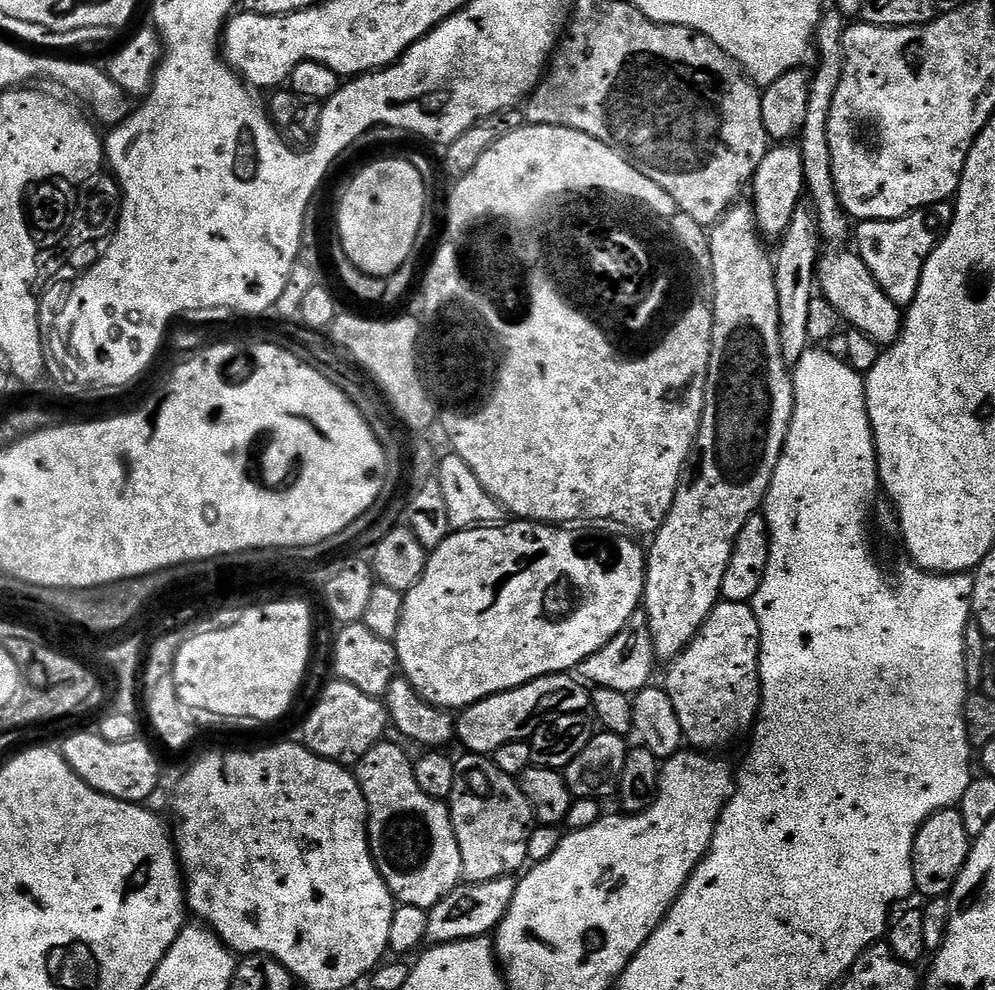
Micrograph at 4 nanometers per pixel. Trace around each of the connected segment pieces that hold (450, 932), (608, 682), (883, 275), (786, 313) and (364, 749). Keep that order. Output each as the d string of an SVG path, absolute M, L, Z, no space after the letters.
M503 876L477 884L462 882L457 888L444 895L435 906L427 909L427 943L449 944L495 933L506 918L506 910L510 910L510 902L514 902L517 883L516 876Z
M638 610L628 619L626 626L622 626L622 630L618 630L618 634L614 634L614 638L606 642L606 646L602 646L602 650L590 654L590 658L578 665L578 676L585 685L593 689L618 690L632 696L653 683L652 675L655 674L656 667L658 661L654 642L650 638L648 616L643 610Z
M951 203L931 204L928 208L919 208L909 216L897 220L862 220L855 225L855 251L866 262L866 270L874 274L878 286L902 310L914 302L918 294L918 282L930 254L938 243L938 234L948 231L954 211Z
M801 199L800 205L794 210L794 218L790 218L790 226L783 236L779 237L778 244L780 244L780 249L774 252L774 286L778 290L778 322L782 338L782 358L789 366L795 366L798 358L802 358L802 354L806 354L806 350L812 344L809 333L810 302L818 288L818 261L822 255L820 223L816 221L816 211L811 200Z
M333 679L331 683L321 690L316 705L304 720L302 743L324 760L355 766L375 744L385 739L390 728L388 710L384 707L383 699L362 694L362 690L358 690L358 686L350 686L350 682Z

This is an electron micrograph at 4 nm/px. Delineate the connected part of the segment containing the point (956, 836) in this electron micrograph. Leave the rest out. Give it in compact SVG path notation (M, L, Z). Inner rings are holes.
M959 807L943 808L930 818L918 830L912 843L912 873L916 883L915 891L921 892L924 898L933 896L948 896L954 882L958 882L958 874L968 861L972 849L973 837L966 834L966 825L962 822Z

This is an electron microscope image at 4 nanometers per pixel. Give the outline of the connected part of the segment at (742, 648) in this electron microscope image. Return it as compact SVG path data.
M721 599L713 606L696 637L667 668L668 697L674 702L678 722L682 722L684 739L695 751L715 753L715 748L724 748L734 743L744 731L747 733L755 725L760 710L760 627L751 603Z

